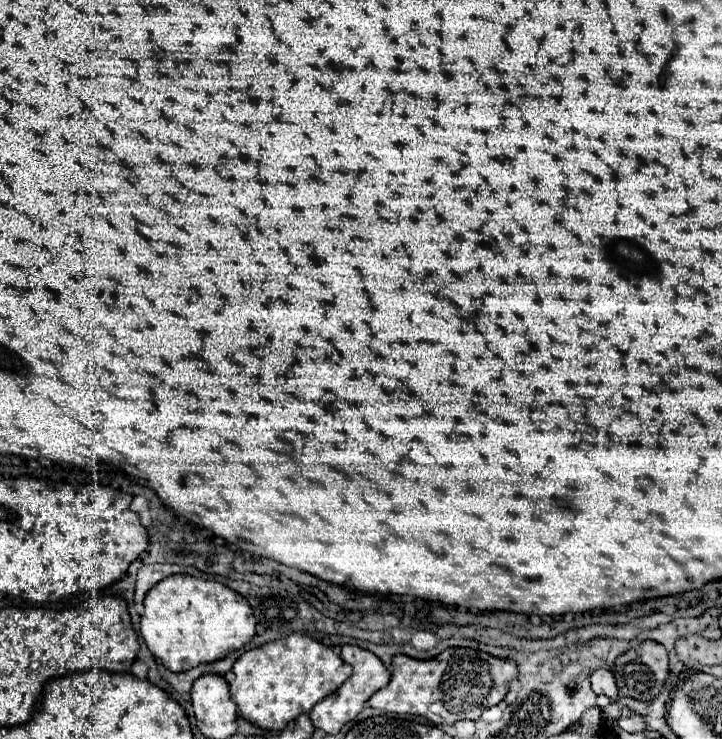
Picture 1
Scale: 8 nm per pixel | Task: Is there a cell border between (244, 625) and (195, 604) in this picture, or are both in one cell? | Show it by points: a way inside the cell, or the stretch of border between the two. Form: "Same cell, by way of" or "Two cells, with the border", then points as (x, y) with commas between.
Same cell, by way of (232, 627)

